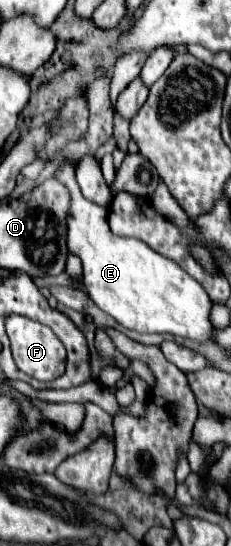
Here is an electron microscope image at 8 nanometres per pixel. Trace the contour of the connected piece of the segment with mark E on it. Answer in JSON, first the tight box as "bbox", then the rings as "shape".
{"bbox":[54,162,212,342],"shape":[[[64,162],[54,178],[70,192],[70,208],[66,212],[66,244],[68,254],[82,260],[84,288],[92,302],[118,320],[122,326],[138,332],[176,334],[196,342],[208,342],[212,324],[208,320],[212,300],[176,262],[162,258],[138,238],[122,238],[112,234],[108,226],[108,208],[86,200],[76,184],[74,166]]]}

